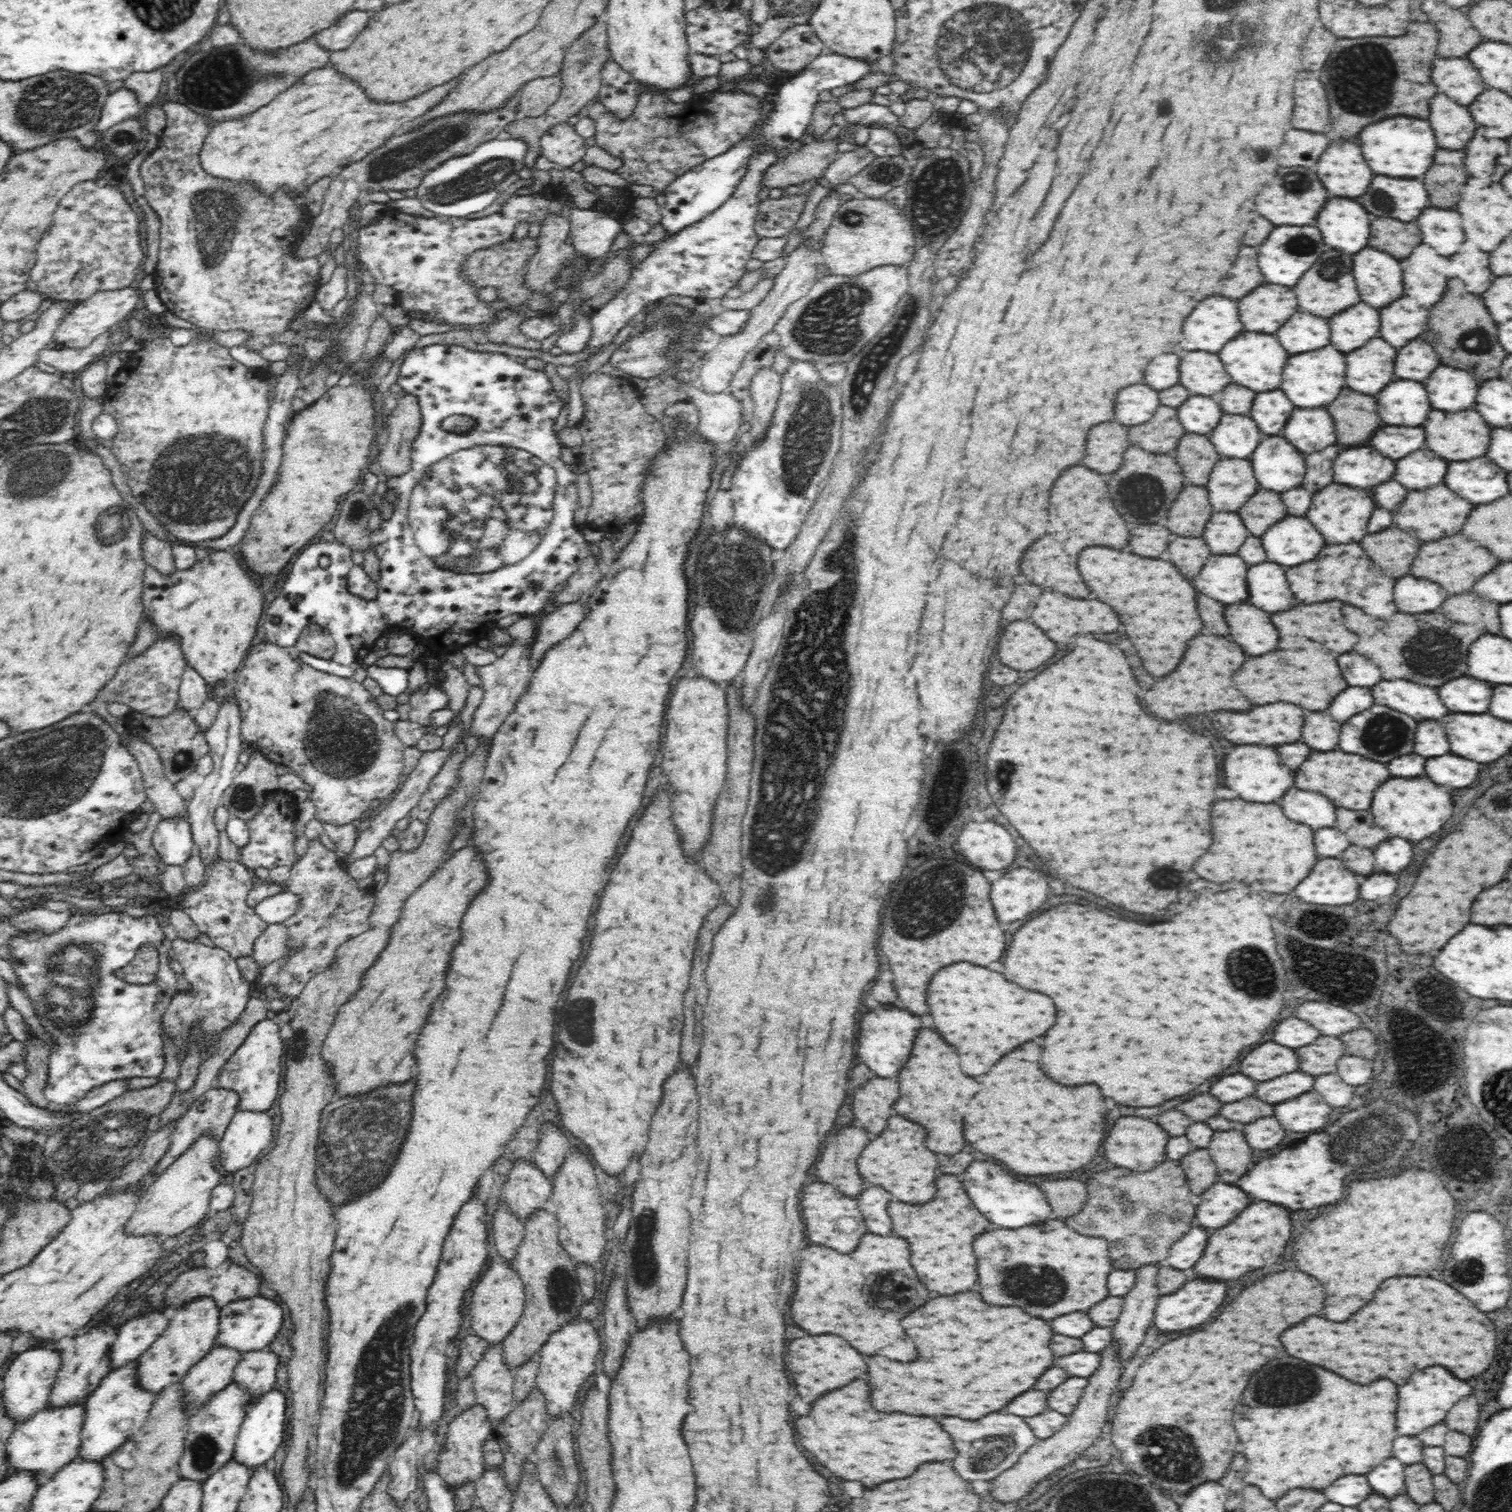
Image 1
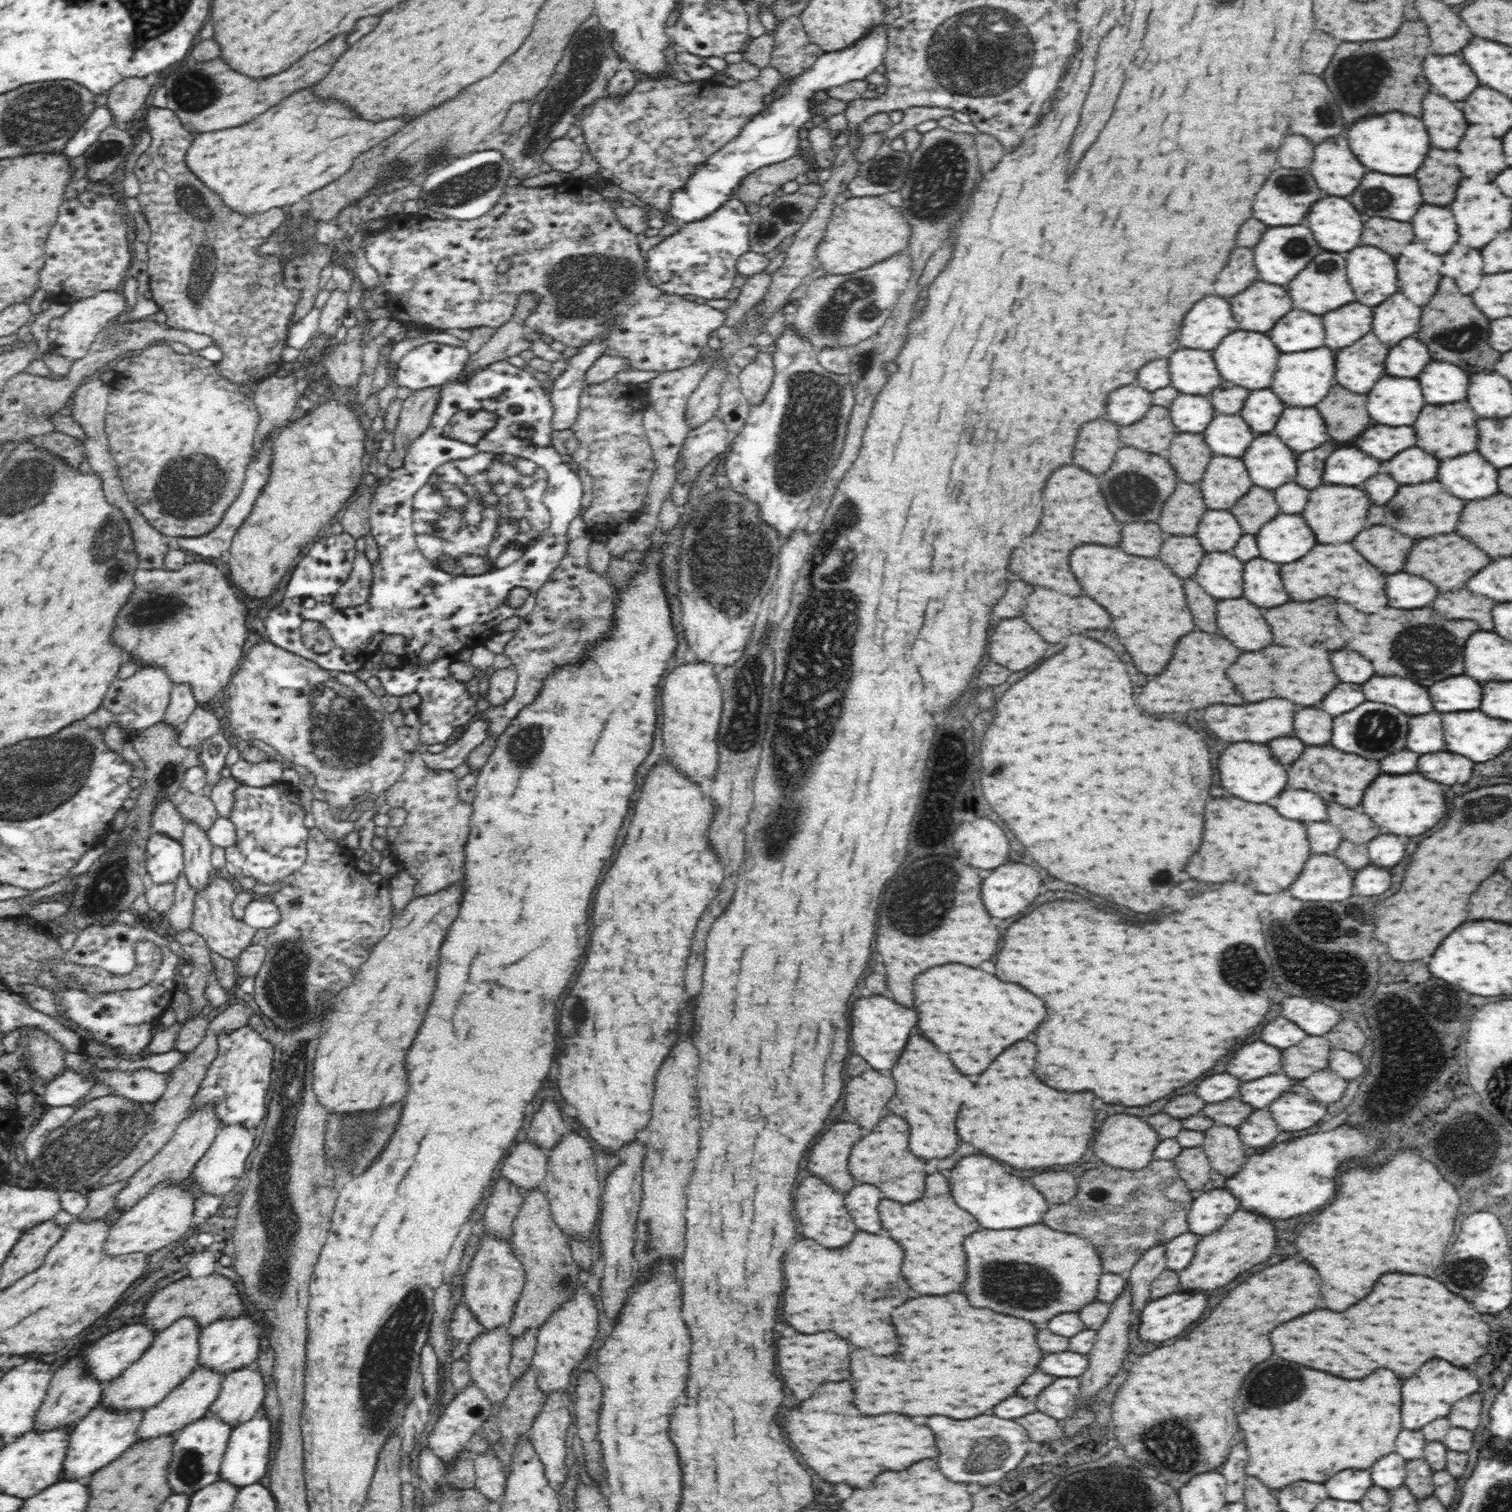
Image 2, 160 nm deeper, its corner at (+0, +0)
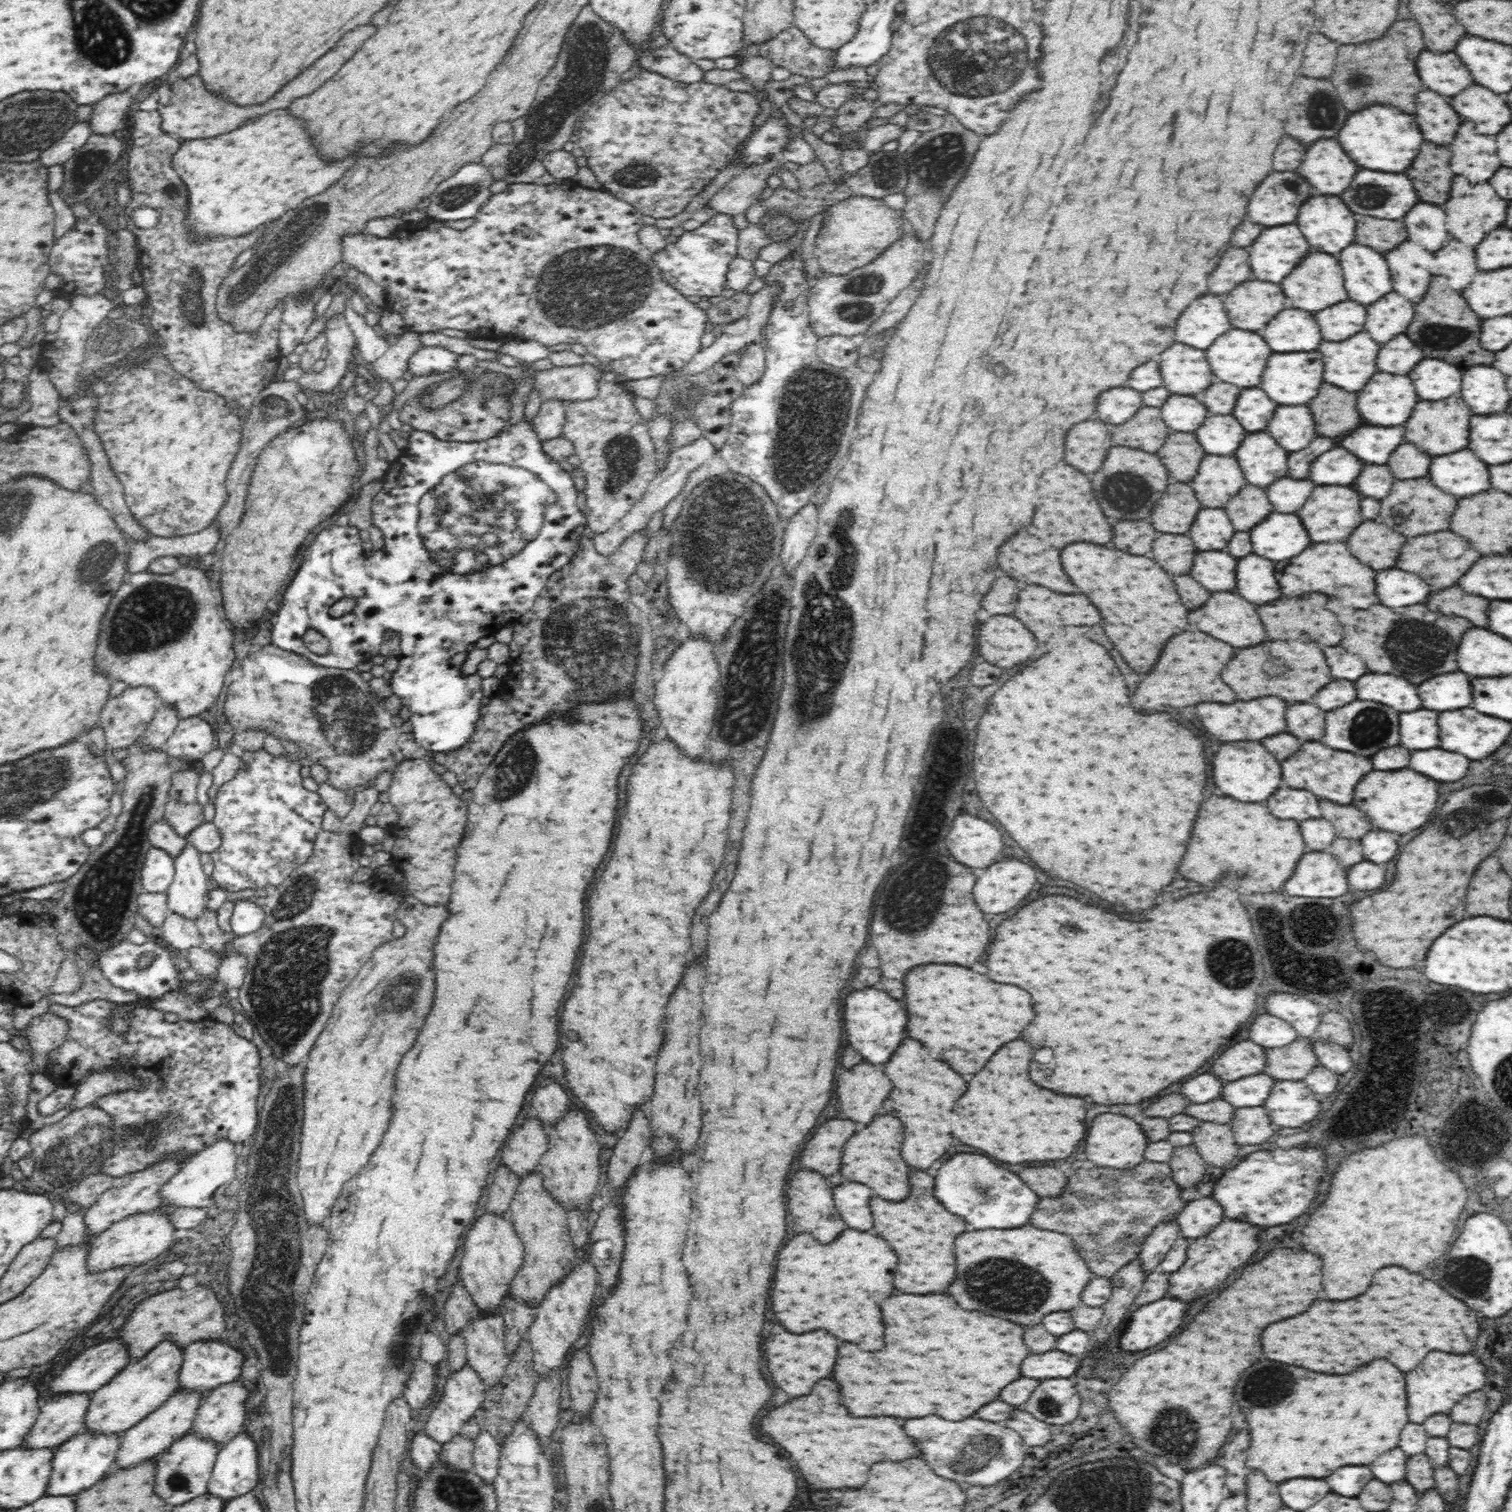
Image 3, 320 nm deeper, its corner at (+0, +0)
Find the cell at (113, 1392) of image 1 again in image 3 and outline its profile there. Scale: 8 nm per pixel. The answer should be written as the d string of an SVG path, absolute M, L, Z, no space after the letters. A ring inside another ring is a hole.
M82 1432L79 1436L60 1444L52 1459L52 1470L46 1494L50 1496L72 1496L88 1490L98 1480L102 1480L112 1468L119 1451L121 1434L108 1435L107 1432Z

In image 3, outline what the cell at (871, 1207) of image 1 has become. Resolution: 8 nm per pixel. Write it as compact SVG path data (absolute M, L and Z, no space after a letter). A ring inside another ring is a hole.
M848 1182L836 1186L832 1190L833 1202L846 1224L856 1230L870 1230L872 1228L872 1214L868 1202L872 1198L872 1188L858 1182Z

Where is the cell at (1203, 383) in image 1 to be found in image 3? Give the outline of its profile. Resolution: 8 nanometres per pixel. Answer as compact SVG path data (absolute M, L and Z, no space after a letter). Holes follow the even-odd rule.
M1174 344L1168 350L1160 354L1160 372L1162 374L1163 386L1172 395L1198 396L1203 390L1216 381L1216 376L1207 361L1207 354L1196 348L1188 348L1184 344Z

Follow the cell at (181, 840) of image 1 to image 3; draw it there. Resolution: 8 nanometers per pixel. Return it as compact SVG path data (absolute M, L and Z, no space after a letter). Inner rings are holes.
M150 847L141 870L143 892L165 892L173 881L174 858L161 848Z

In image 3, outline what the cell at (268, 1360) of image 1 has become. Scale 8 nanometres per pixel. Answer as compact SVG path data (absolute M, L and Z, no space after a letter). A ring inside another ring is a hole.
M238 1379L207 1392L203 1402L200 1403L190 1431L194 1432L196 1437L206 1439L206 1441L214 1441L220 1446L230 1442L244 1430L244 1418L246 1416L244 1404L248 1398L248 1393L248 1389Z

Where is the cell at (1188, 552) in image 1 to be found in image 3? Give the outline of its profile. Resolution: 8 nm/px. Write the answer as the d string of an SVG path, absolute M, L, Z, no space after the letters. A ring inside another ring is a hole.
M1160 534L1152 546L1152 558L1172 574L1188 574L1192 558L1198 552L1189 535Z

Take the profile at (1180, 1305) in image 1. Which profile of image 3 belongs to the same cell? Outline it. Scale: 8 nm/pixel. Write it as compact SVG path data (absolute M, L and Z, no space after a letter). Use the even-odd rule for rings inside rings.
M1172 1298L1156 1300L1137 1307L1132 1312L1131 1319L1126 1321L1123 1326L1122 1334L1118 1339L1118 1346L1124 1352L1138 1352L1138 1350L1146 1350L1146 1348L1152 1348L1154 1344L1164 1342L1166 1338L1170 1338L1178 1330L1178 1326L1182 1324L1184 1312L1186 1312L1186 1304L1180 1300L1172 1300Z

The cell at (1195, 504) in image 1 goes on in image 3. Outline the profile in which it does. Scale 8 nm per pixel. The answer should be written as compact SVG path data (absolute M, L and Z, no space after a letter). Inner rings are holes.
M1170 481L1150 516L1158 532L1188 534L1198 510L1200 501L1196 500L1191 485Z

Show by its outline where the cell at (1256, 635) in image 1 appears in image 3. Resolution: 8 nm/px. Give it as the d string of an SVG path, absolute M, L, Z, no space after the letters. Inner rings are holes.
M1214 592L1202 608L1190 610L1188 622L1194 624L1198 630L1202 630L1202 632L1206 632L1222 642L1228 642L1230 646L1236 646L1236 648L1254 646L1266 638L1266 632L1264 632L1260 618L1258 618L1256 606L1246 602L1236 592Z

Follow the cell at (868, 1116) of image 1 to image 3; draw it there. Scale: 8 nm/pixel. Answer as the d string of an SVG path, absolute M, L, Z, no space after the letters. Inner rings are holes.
M860 1062L838 1076L836 1094L844 1118L860 1124L874 1120L876 1110L892 1090L892 1082L880 1068L882 1066Z

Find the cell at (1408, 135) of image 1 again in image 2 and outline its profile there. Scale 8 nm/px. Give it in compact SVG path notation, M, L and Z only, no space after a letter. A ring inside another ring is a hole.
M1388 112L1382 116L1370 116L1352 124L1348 128L1348 144L1354 156L1366 168L1384 172L1384 174L1406 176L1406 174L1414 174L1422 166L1426 152L1430 148L1430 138L1422 120L1400 112Z

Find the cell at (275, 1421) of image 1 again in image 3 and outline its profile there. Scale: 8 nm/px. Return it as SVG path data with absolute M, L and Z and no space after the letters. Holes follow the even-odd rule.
M240 1432L233 1440L224 1443L217 1454L215 1465L213 1466L212 1476L208 1483L210 1494L223 1498L228 1501L232 1498L242 1496L246 1492L254 1490L256 1484L263 1477L258 1469L258 1451L256 1443L249 1433Z

